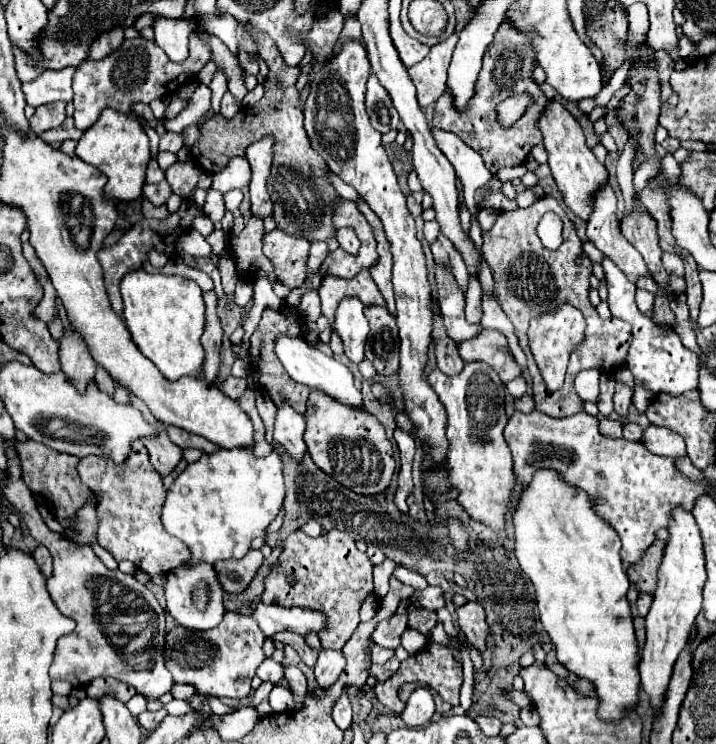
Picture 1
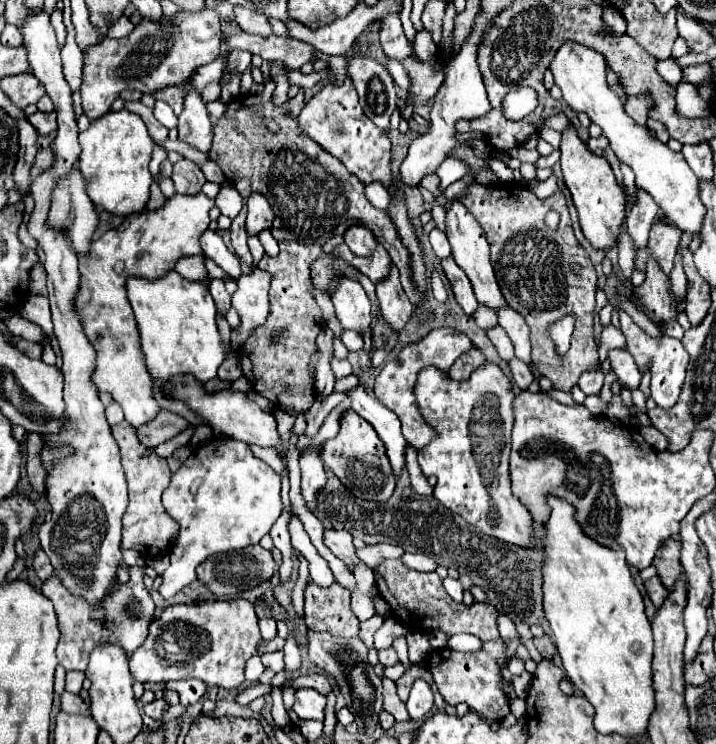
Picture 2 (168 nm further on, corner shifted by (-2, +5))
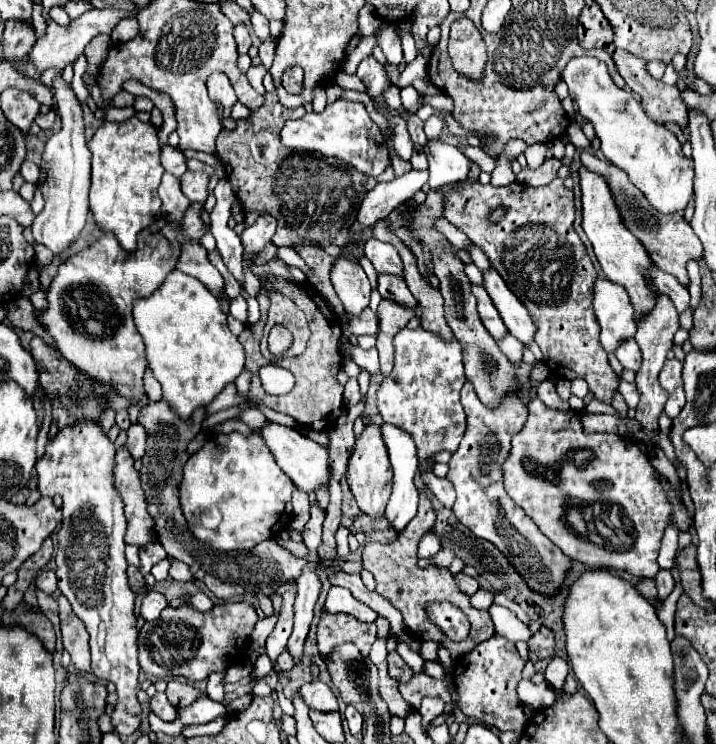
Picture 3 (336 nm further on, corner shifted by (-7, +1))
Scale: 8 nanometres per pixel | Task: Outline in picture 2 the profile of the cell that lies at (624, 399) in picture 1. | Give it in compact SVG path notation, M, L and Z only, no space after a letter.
M625 348L611 350L609 352L609 362L611 362L613 372L617 374L617 378L623 384L627 384L631 388L639 388L639 384L641 384L641 372L637 368L637 362L633 362L633 356L629 354L629 350L625 350Z

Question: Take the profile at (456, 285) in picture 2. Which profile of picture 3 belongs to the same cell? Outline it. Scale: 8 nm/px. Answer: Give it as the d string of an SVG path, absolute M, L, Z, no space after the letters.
M472 284L472 294L476 296L476 304L478 304L478 314L480 320L484 324L484 328L490 332L490 336L494 336L496 340L502 338L506 334L506 326L502 326L502 318L498 318L498 310L494 310L490 296L486 294L486 290L482 286Z

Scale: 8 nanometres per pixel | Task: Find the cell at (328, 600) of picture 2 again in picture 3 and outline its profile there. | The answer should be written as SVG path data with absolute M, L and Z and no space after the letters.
M322 610L316 638L322 656L326 656L334 646L344 642L358 644L358 650L368 656L370 646L376 640L376 624L362 624L350 614L330 614Z

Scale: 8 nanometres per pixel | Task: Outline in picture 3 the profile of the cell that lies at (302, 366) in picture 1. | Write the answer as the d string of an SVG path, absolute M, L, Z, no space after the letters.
M380 424L382 430L382 438L384 444L388 448L388 456L390 456L390 464L394 468L394 480L392 480L392 496L388 500L386 506L386 518L390 520L390 524L396 528L396 532L404 530L406 524L416 516L416 508L418 508L418 490L414 486L414 476L418 472L418 456L416 456L416 446L414 440L410 438L410 434L406 434L406 430L394 426L394 424Z

